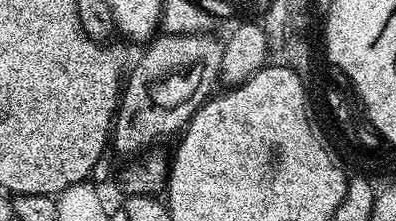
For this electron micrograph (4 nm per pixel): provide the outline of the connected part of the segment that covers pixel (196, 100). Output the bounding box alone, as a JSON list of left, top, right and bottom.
[113,34,224,158]

